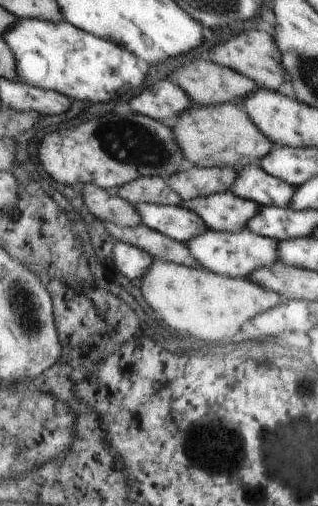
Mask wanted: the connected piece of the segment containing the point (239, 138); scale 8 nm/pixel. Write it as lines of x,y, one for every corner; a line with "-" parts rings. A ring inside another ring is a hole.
221,103
203,107
194,105
181,113
175,121
169,123
175,135
175,141
183,149
183,157
199,167
231,167
238,173
241,169
258,165
263,157
273,151
275,145
250,118
241,105

